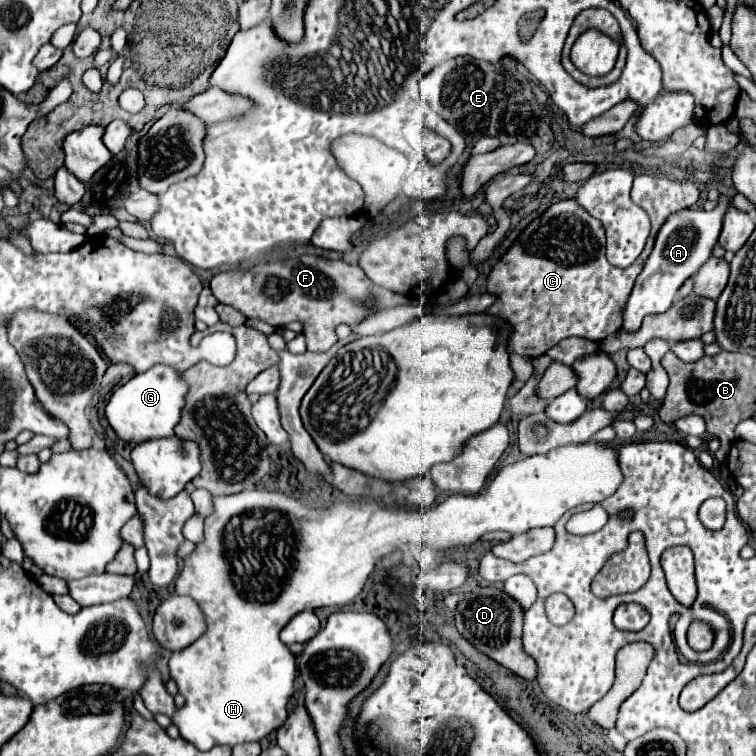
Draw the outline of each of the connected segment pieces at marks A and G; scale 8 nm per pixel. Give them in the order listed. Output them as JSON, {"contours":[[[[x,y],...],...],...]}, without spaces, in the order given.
{"contours":[[[[719,196],[719,206],[707,214],[673,214],[667,218],[663,228],[655,238],[655,246],[643,266],[643,272],[637,276],[637,282],[629,294],[627,304],[623,306],[623,326],[625,332],[635,332],[641,320],[647,314],[661,314],[665,312],[675,298],[679,286],[697,272],[711,256],[713,246],[717,244],[721,232],[721,220],[729,206],[727,196]]],[[[155,364],[153,368],[133,376],[129,382],[125,382],[113,392],[105,408],[105,416],[111,428],[117,432],[117,436],[127,442],[139,444],[145,440],[171,436],[185,408],[187,392],[189,384],[183,380],[183,374],[179,370],[175,370],[173,366]]]]}

